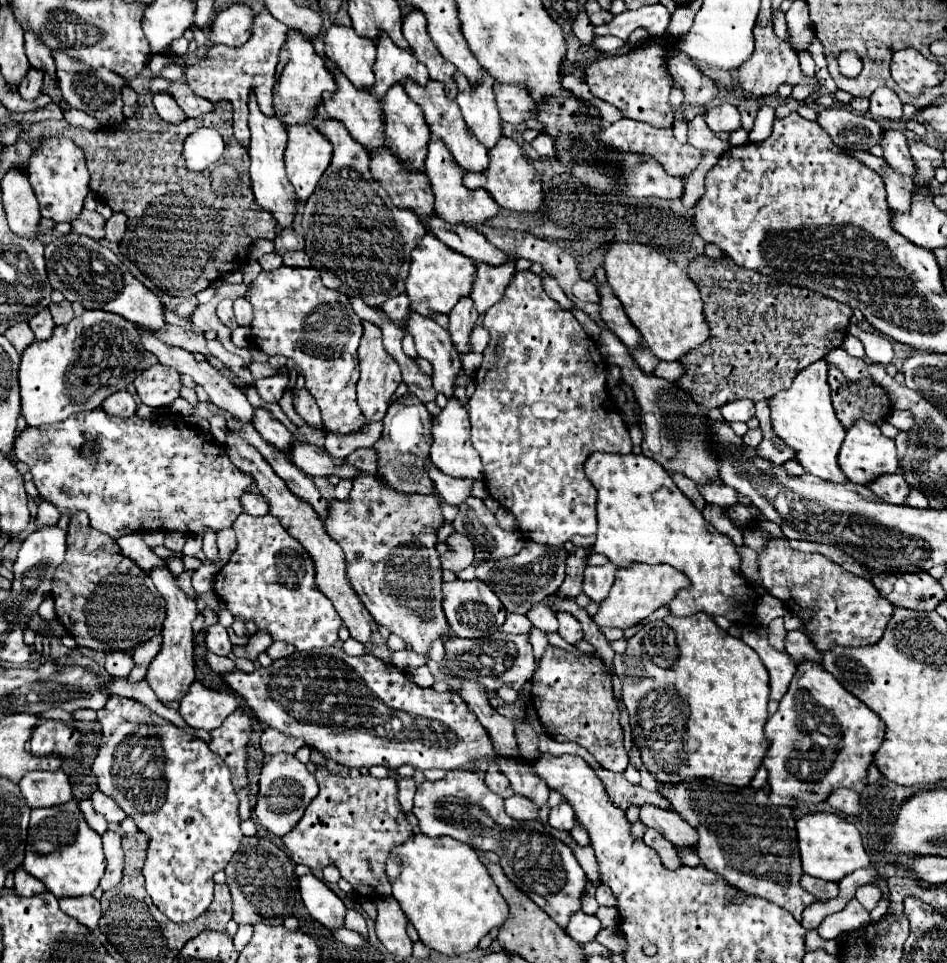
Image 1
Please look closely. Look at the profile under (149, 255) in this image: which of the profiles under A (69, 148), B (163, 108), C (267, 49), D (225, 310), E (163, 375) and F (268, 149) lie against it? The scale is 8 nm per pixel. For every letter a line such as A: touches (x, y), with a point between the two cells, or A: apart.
A: touches (79, 147)
B: touches (168, 121)
C: touches (233, 120)
D: apart
E: apart
F: touches (258, 203)

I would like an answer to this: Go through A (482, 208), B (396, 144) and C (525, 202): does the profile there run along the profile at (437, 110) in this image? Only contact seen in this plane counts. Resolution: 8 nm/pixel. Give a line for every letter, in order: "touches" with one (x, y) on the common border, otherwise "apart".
A: touches (450, 152)
B: touches (419, 107)
C: touches (484, 169)

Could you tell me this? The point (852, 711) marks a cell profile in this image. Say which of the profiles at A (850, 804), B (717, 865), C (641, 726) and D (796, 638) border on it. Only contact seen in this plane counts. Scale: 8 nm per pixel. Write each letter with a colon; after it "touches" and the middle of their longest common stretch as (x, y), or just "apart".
A: touches (842, 787)
B: touches (772, 802)
C: touches (765, 739)
D: touches (810, 660)

